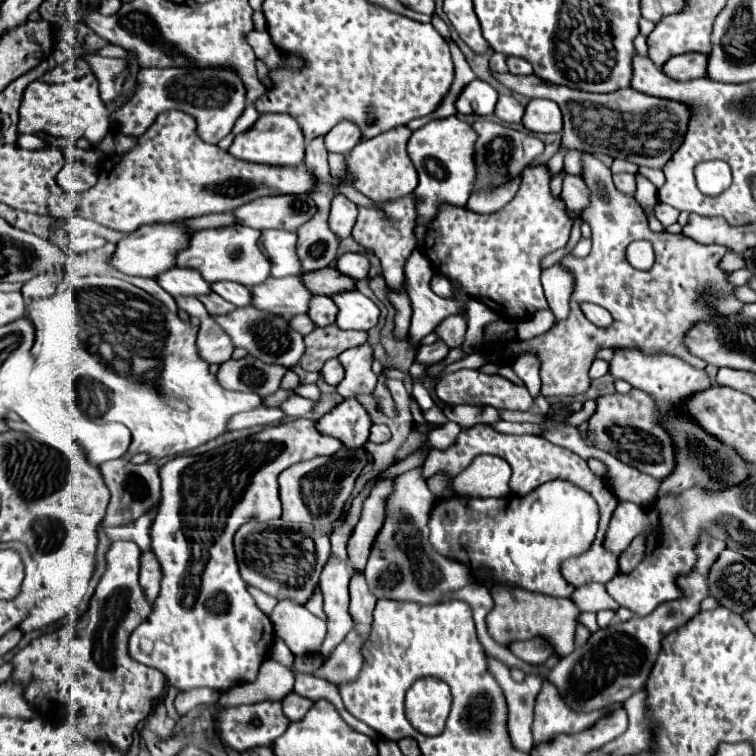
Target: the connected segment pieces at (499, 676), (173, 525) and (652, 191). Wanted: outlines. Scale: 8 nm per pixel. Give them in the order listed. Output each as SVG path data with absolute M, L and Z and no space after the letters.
M486 655L486 662L490 668L490 674L496 678L498 686L504 690L504 696L508 702L508 732L510 732L512 744L520 752L530 752L532 750L530 726L534 716L534 704L545 679L539 674L530 674L526 677L531 677L531 684L526 682L518 684L510 678L508 668L500 660Z
M294 420L264 428L254 436L234 440L212 452L176 456L160 468L162 502L152 526L152 550L162 564L164 578L152 614L130 636L130 656L134 660L160 670L170 680L170 686L178 690L207 687L224 692L238 682L256 679L264 658L272 650L276 632L270 618L260 612L246 590L246 582L238 572L232 538L246 520L280 518L278 474L282 470L302 460L330 456L340 448L342 444L336 438L322 436L314 428L314 422Z
M636 176L636 182L638 182L638 192L636 192L636 200L638 204L642 206L644 212L650 212L654 208L654 204L658 202L656 198L656 188L650 184L650 180L646 180L644 176Z

